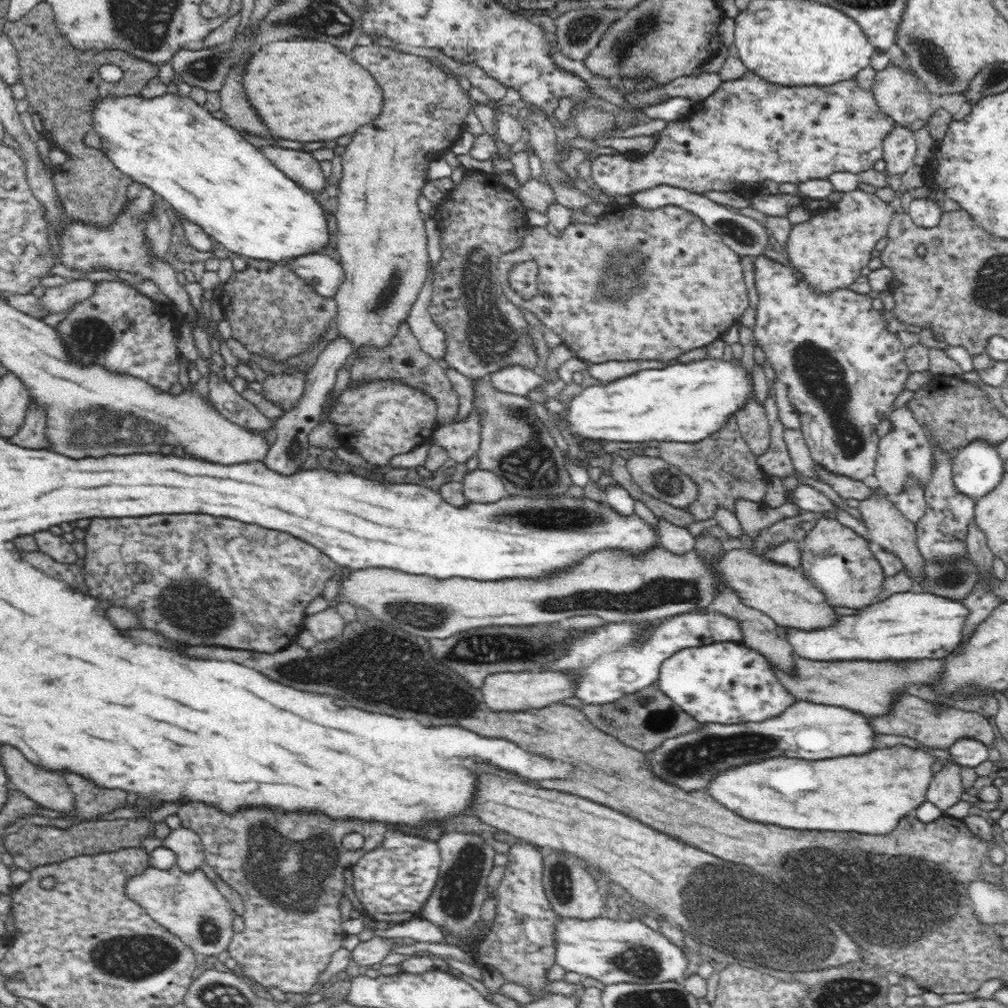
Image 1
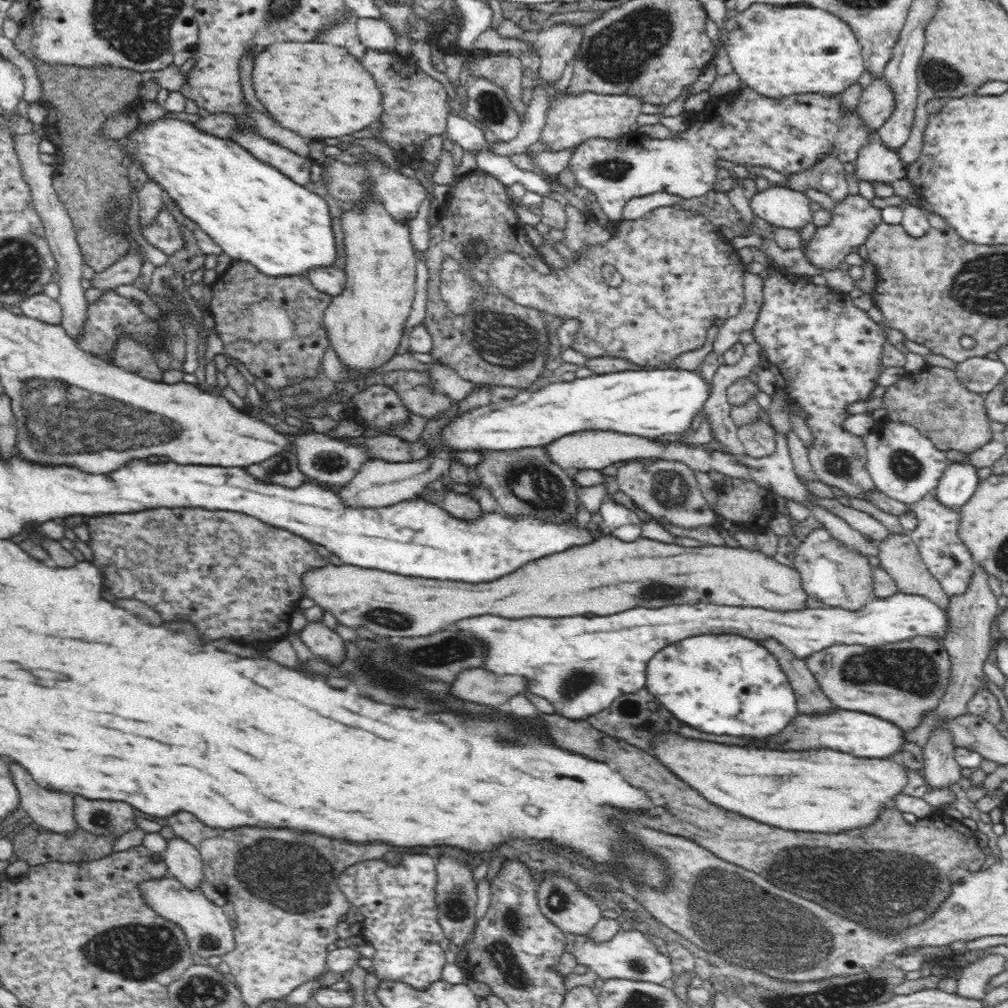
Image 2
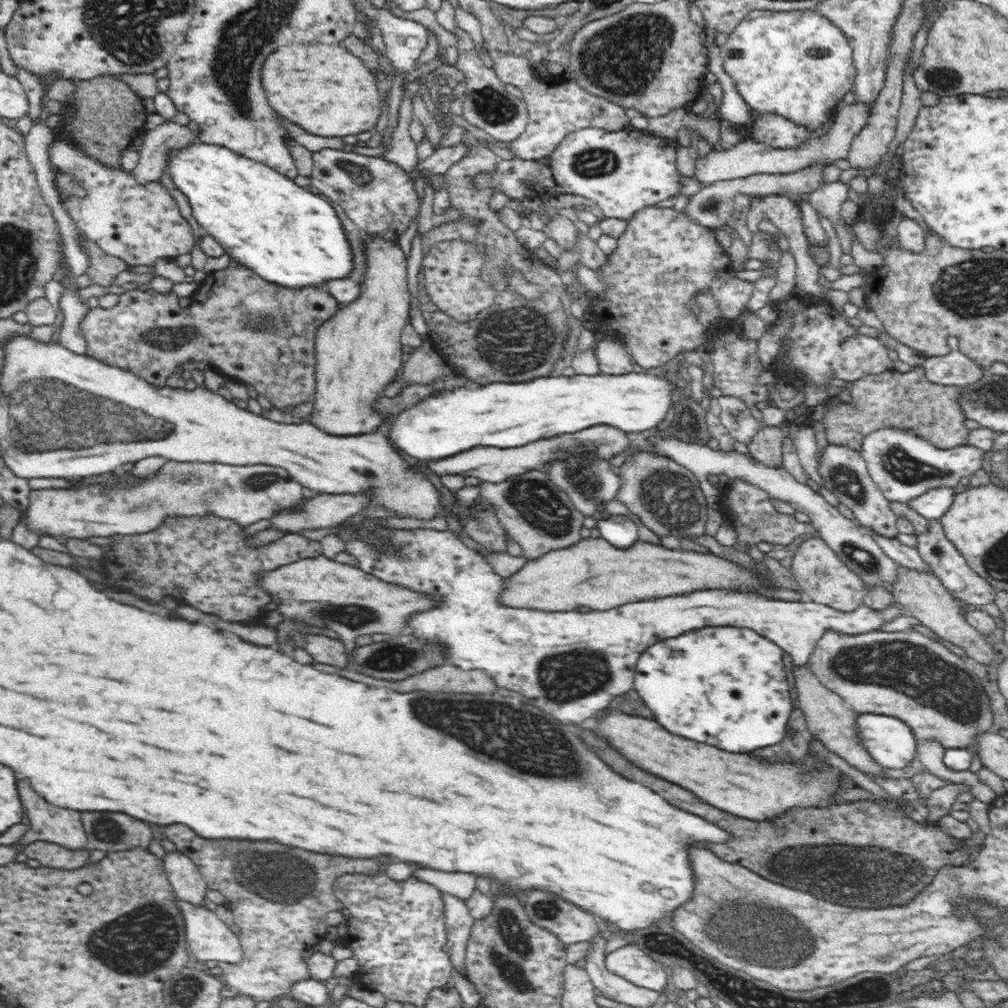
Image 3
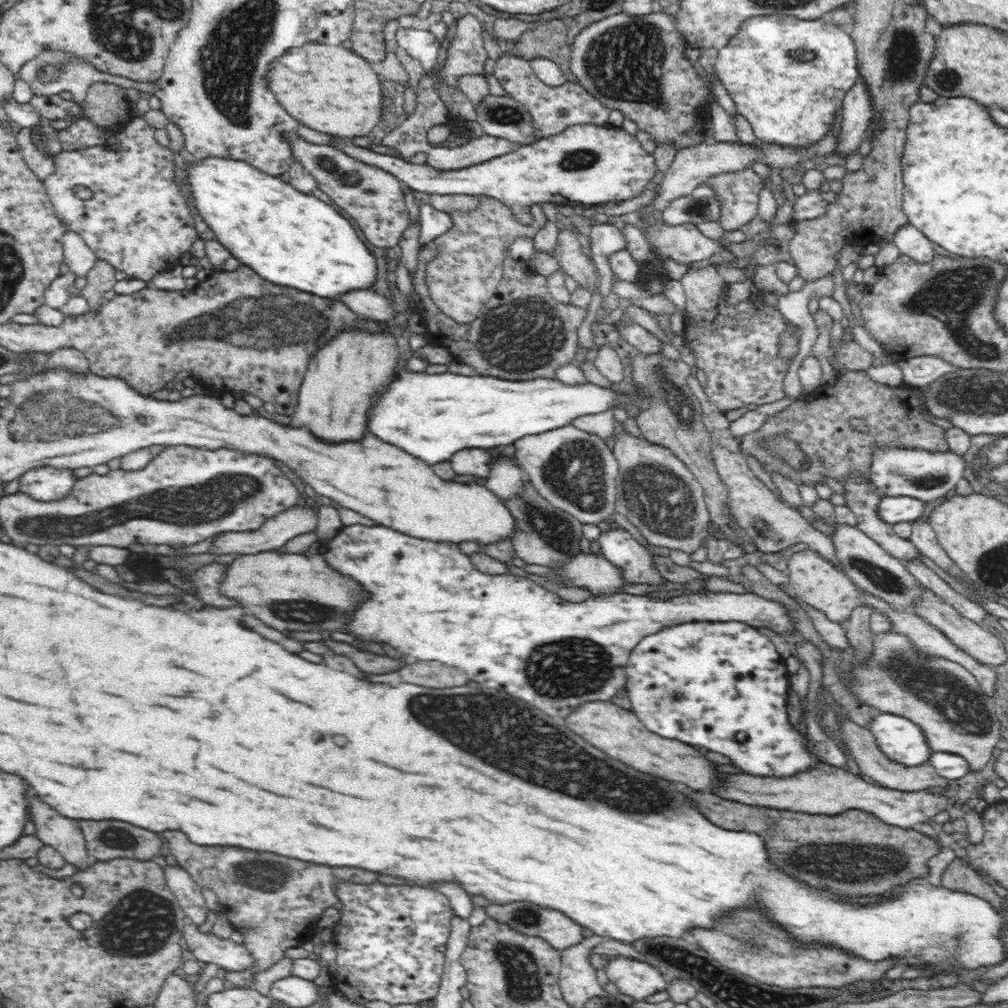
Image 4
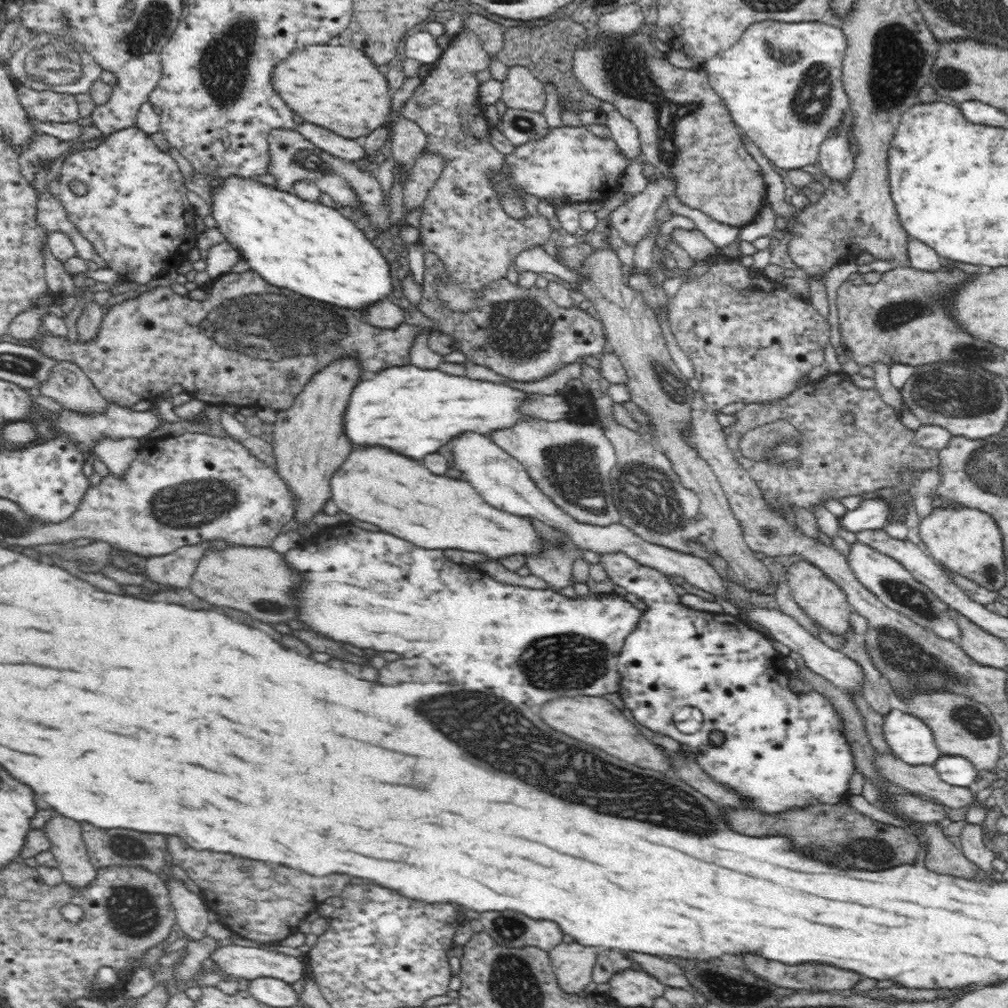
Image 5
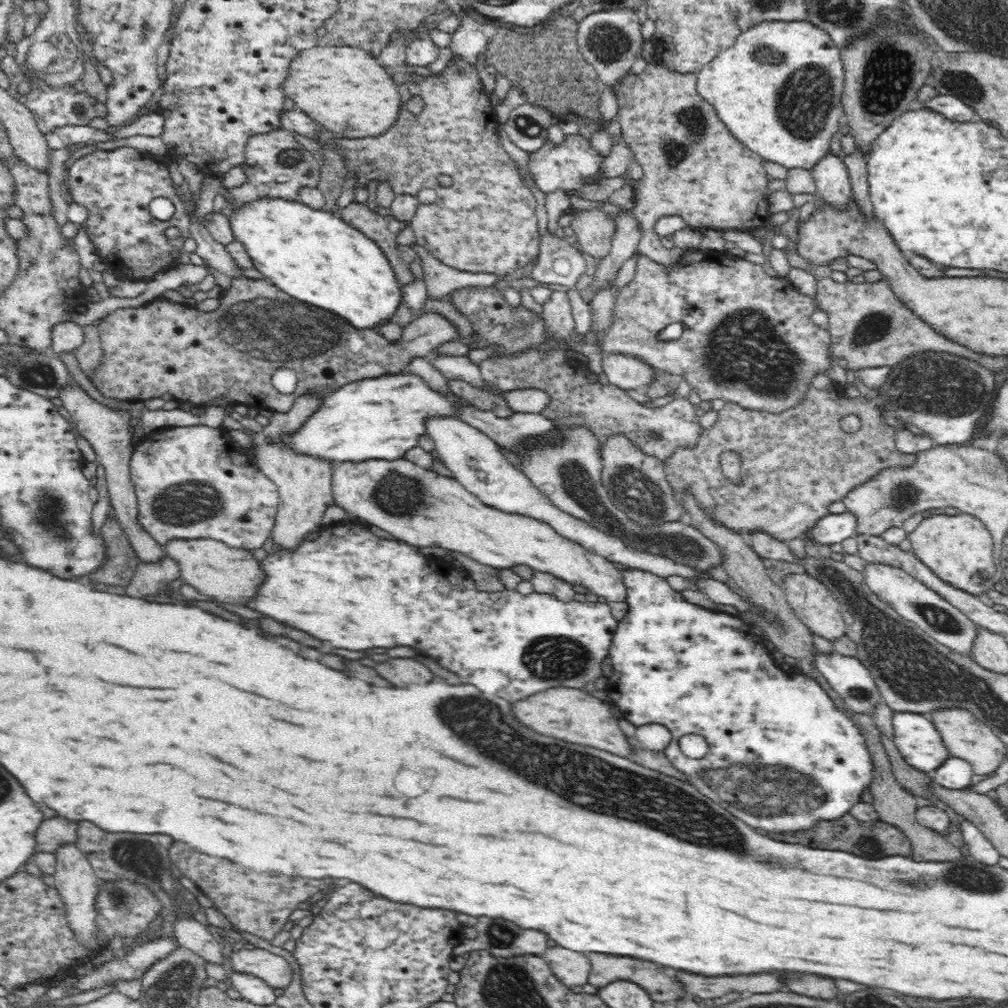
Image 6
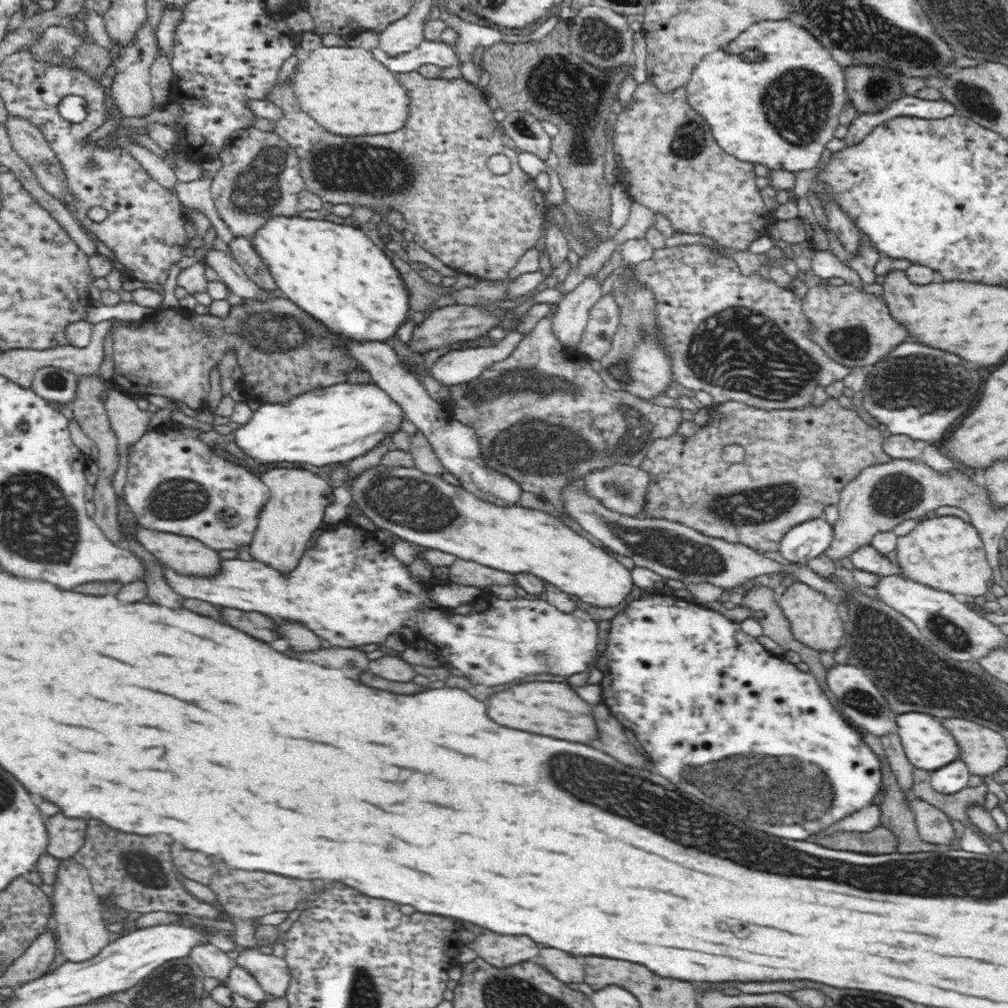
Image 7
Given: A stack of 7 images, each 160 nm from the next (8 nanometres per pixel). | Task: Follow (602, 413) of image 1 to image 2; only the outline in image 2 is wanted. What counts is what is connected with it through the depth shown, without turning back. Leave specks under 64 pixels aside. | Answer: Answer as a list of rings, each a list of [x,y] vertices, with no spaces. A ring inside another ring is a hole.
[[[670,368],[670,370],[625,370],[616,373],[592,375],[578,378],[574,382],[561,381],[560,384],[546,384],[538,392],[520,392],[514,400],[491,402],[470,412],[462,418],[454,418],[452,424],[442,431],[444,444],[457,451],[517,450],[524,447],[538,447],[552,444],[563,436],[585,430],[604,430],[630,436],[657,440],[666,434],[684,434],[690,429],[695,417],[704,413],[713,384],[701,373],[690,370]]]

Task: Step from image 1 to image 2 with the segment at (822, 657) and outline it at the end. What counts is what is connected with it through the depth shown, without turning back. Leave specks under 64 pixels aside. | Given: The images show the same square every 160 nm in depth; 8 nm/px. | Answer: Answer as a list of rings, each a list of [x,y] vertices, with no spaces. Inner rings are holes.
[[[896,593],[888,598],[874,598],[870,602],[865,603],[865,606],[861,610],[850,611],[843,610],[840,608],[805,608],[800,611],[772,611],[765,610],[763,607],[744,607],[744,606],[720,606],[715,603],[687,603],[681,604],[680,606],[664,606],[658,607],[656,610],[649,610],[647,607],[634,607],[632,610],[626,610],[626,612],[620,612],[620,614],[612,614],[612,616],[594,616],[594,618],[520,618],[520,620],[506,620],[506,618],[498,618],[498,616],[476,616],[476,618],[466,618],[466,620],[460,620],[456,624],[458,630],[464,630],[464,632],[470,632],[474,636],[478,636],[480,640],[486,642],[488,646],[488,656],[486,656],[486,668],[492,670],[495,674],[514,674],[516,677],[526,676],[526,682],[530,682],[530,692],[550,700],[556,708],[555,712],[558,712],[562,717],[569,718],[569,720],[585,719],[586,717],[591,717],[593,714],[599,713],[601,710],[608,708],[619,696],[625,694],[638,693],[645,686],[645,671],[647,670],[648,662],[651,661],[654,655],[658,651],[664,650],[666,646],[672,646],[673,643],[680,642],[686,638],[692,638],[694,635],[742,635],[743,638],[754,639],[756,642],[761,642],[764,639],[772,638],[776,639],[778,643],[783,645],[787,650],[790,650],[795,655],[796,659],[808,659],[812,654],[816,654],[817,651],[825,650],[826,647],[836,646],[837,644],[843,644],[844,646],[866,646],[866,647],[880,647],[884,646],[886,643],[898,643],[904,642],[905,640],[910,640],[914,638],[930,638],[935,642],[942,643],[944,638],[946,638],[949,629],[949,610],[944,611],[940,608],[938,604],[934,604],[931,600],[928,600],[925,596],[916,594],[906,594],[906,593]]]

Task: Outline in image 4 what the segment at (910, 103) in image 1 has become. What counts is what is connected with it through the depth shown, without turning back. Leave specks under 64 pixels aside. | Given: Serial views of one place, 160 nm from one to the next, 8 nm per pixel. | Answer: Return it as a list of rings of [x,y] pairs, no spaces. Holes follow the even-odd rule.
[[[827,134],[826,137],[809,145],[807,148],[785,148],[779,145],[765,144],[760,139],[752,145],[737,144],[735,142],[701,143],[700,146],[690,146],[688,149],[678,150],[676,160],[660,182],[660,196],[647,206],[644,216],[648,216],[655,210],[664,210],[667,205],[675,199],[687,196],[704,184],[705,180],[712,179],[716,175],[728,174],[732,171],[744,171],[746,168],[752,170],[755,164],[764,164],[771,169],[796,169],[807,161],[816,161],[823,157],[829,157],[837,150],[837,136]]]

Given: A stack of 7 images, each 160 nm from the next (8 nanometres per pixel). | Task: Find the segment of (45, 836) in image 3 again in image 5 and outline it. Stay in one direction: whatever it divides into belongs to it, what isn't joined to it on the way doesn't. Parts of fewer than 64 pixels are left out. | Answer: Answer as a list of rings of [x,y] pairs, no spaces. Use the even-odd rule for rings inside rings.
[[[56,814],[50,816],[42,829],[50,841],[49,850],[55,856],[64,884],[76,890],[91,885],[96,867],[87,854],[80,823]]]

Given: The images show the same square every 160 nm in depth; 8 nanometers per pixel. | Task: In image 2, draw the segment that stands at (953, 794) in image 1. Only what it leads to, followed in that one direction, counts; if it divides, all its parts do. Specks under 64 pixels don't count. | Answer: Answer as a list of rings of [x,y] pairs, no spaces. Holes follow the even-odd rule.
[[[938,729],[929,739],[923,750],[925,782],[929,790],[949,788],[962,778],[962,767],[955,759],[952,735],[946,729]]]

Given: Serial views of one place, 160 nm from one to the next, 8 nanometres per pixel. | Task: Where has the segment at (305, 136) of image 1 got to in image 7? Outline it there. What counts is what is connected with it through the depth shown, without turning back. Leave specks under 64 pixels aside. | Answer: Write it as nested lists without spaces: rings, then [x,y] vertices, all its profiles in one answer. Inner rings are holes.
[[[323,46],[310,51],[308,58],[296,65],[291,86],[302,110],[332,134],[344,136],[390,134],[406,125],[410,104],[407,90],[398,84],[396,76],[390,70],[386,70],[378,60],[374,60],[374,56],[368,50],[360,50],[360,47]]]

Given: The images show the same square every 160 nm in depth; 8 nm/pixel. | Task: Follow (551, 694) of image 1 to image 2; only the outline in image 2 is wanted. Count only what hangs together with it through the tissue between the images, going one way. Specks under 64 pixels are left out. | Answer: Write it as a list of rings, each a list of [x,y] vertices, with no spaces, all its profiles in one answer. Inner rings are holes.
[[[466,670],[457,676],[458,680],[452,684],[452,694],[470,702],[478,702],[478,704],[488,704],[488,706],[504,706],[504,702],[508,702],[510,698],[516,694],[524,694],[528,689],[524,688],[524,682],[520,677],[512,678],[512,676],[504,676],[490,672],[490,670]]]

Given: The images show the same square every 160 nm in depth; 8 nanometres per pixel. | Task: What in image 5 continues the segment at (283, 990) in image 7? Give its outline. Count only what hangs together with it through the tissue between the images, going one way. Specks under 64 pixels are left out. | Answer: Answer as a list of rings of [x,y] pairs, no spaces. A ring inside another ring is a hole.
[[[235,943],[218,946],[208,957],[229,976],[250,981],[270,977],[293,984],[306,974],[306,961],[303,959]]]

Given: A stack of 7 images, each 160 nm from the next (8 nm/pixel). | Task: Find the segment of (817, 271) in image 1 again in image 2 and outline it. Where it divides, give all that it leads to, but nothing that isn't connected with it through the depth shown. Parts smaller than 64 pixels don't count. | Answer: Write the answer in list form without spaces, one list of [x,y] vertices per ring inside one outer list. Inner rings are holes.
[[[848,194],[841,202],[834,202],[834,208],[830,212],[830,222],[816,227],[814,235],[807,242],[802,242],[799,248],[813,268],[822,271],[840,270],[840,265],[846,263],[846,256],[852,254],[854,248],[865,244],[872,231],[884,222],[881,211],[860,194]]]

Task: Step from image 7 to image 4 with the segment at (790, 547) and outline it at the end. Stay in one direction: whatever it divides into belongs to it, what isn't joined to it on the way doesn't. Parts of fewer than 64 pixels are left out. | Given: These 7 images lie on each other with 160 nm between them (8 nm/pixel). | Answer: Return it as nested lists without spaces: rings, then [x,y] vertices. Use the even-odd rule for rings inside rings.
[[[911,496],[882,497],[879,510],[880,518],[888,524],[916,521],[925,513],[928,502]]]

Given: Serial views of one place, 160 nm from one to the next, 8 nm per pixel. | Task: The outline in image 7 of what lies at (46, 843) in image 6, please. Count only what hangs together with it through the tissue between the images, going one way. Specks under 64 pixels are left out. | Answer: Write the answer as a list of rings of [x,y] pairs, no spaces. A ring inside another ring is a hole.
[[[61,812],[44,817],[48,846],[46,854],[58,859],[73,857],[85,841],[86,820],[70,818]]]

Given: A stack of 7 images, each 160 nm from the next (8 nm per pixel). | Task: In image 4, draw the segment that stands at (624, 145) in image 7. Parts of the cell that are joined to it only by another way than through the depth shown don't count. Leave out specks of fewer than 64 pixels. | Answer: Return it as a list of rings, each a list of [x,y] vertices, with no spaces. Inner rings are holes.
[[[673,9],[642,16],[620,12],[593,22],[577,32],[570,44],[570,70],[579,85],[604,106],[621,110],[658,142],[678,142],[680,148],[694,144],[684,132],[694,128],[694,120],[706,112],[710,93],[686,57],[687,40],[677,30]],[[753,170],[716,175],[704,183],[712,186],[722,201],[719,223],[726,231],[738,230],[758,214],[760,192],[765,186]]]

